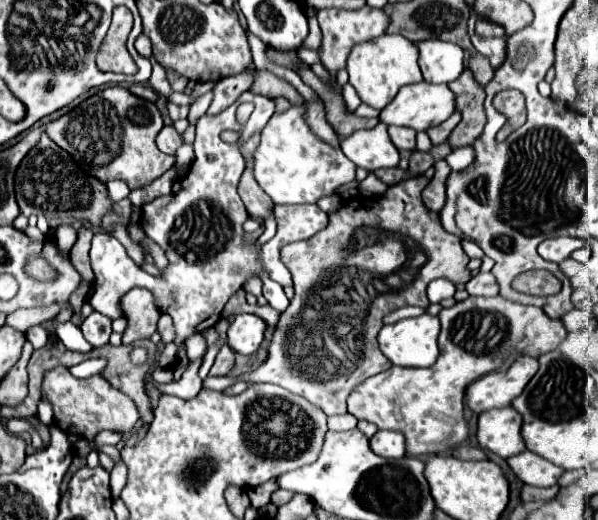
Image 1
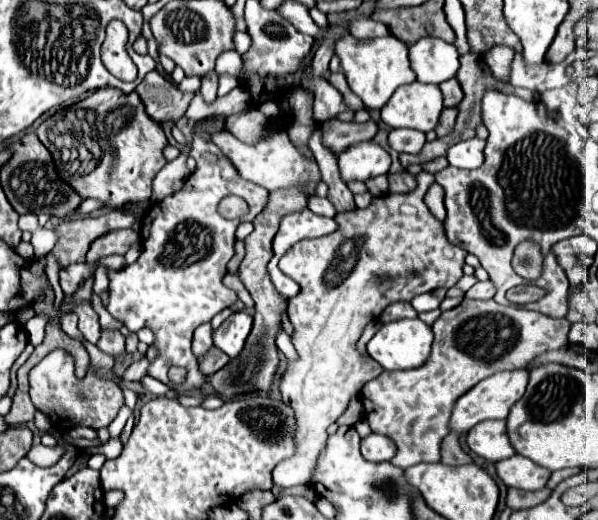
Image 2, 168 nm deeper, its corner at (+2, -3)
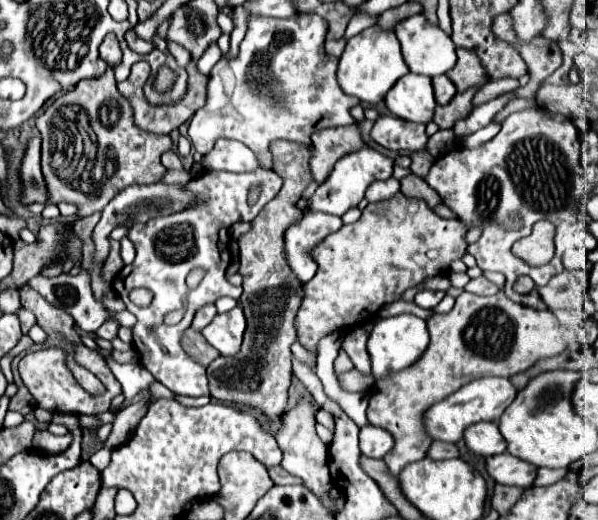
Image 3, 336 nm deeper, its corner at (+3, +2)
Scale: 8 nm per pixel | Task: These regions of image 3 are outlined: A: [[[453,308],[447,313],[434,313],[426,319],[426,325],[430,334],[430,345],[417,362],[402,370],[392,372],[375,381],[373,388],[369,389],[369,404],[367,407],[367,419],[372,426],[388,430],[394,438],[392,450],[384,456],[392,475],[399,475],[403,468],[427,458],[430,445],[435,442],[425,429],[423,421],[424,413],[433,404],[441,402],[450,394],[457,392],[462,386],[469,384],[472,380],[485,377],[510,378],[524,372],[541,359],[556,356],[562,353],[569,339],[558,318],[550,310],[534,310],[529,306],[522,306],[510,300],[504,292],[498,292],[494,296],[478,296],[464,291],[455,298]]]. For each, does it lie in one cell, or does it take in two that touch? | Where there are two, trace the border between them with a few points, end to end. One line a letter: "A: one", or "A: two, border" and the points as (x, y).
A: one

